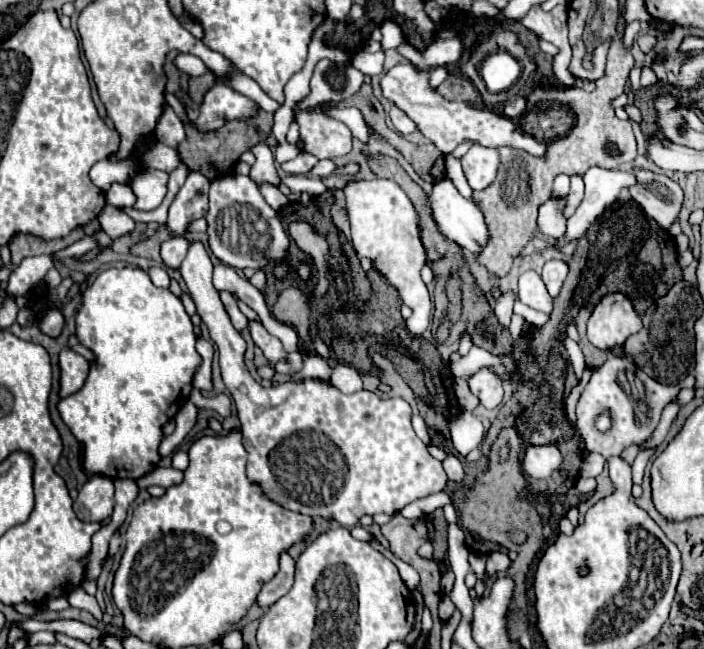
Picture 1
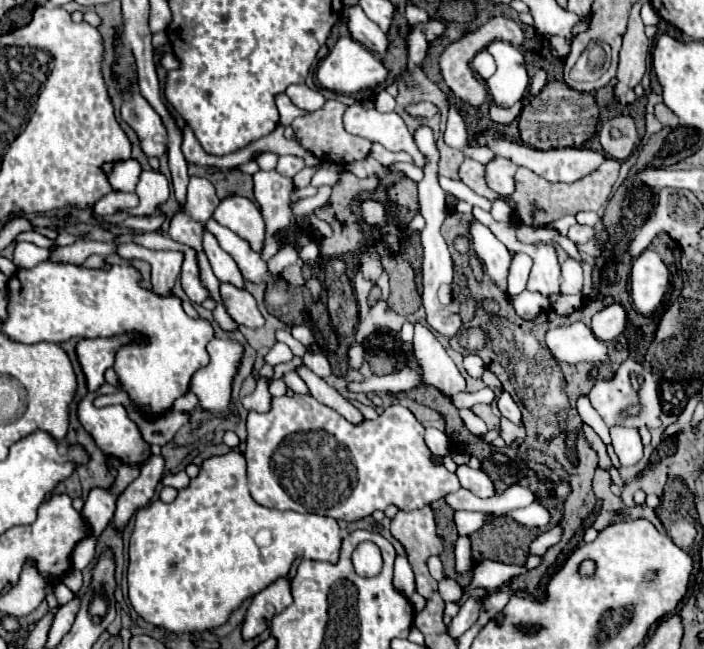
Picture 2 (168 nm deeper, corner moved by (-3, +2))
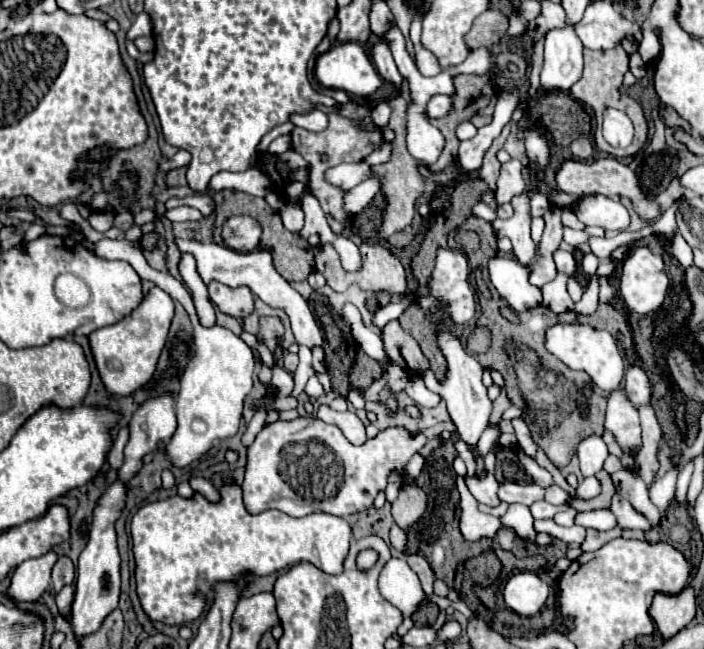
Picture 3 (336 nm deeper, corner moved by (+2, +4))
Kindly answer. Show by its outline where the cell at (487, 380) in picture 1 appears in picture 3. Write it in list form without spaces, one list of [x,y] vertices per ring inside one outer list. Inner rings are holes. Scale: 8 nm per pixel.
[[[514,419],[512,423],[514,423],[514,429],[516,429],[518,447],[520,447],[520,449],[522,449],[522,451],[524,451],[528,457],[532,457],[532,459],[534,459],[538,445],[536,445],[536,441],[532,439],[532,433],[530,433],[528,425],[526,425],[522,419]]]

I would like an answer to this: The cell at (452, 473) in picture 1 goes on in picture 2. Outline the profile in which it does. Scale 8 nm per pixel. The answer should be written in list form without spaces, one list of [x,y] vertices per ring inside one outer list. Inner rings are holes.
[[[459,465],[457,467],[457,477],[459,477],[461,487],[469,489],[471,493],[475,493],[479,497],[493,497],[495,495],[491,479],[481,469],[471,469],[467,465]]]

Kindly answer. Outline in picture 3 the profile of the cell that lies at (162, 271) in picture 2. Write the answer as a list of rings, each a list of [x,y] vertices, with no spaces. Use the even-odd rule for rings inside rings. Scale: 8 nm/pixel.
[[[160,287],[150,289],[150,293],[144,297],[144,301],[122,321],[96,329],[90,335],[90,347],[100,371],[100,377],[106,385],[108,391],[118,393],[118,395],[130,395],[136,389],[140,389],[154,373],[160,351],[164,349],[166,337],[168,337],[168,329],[170,329],[170,321],[174,317],[174,301],[172,297],[162,291]],[[132,319],[142,319],[142,323],[148,327],[146,331],[134,331],[134,329],[126,329],[128,321]]]

